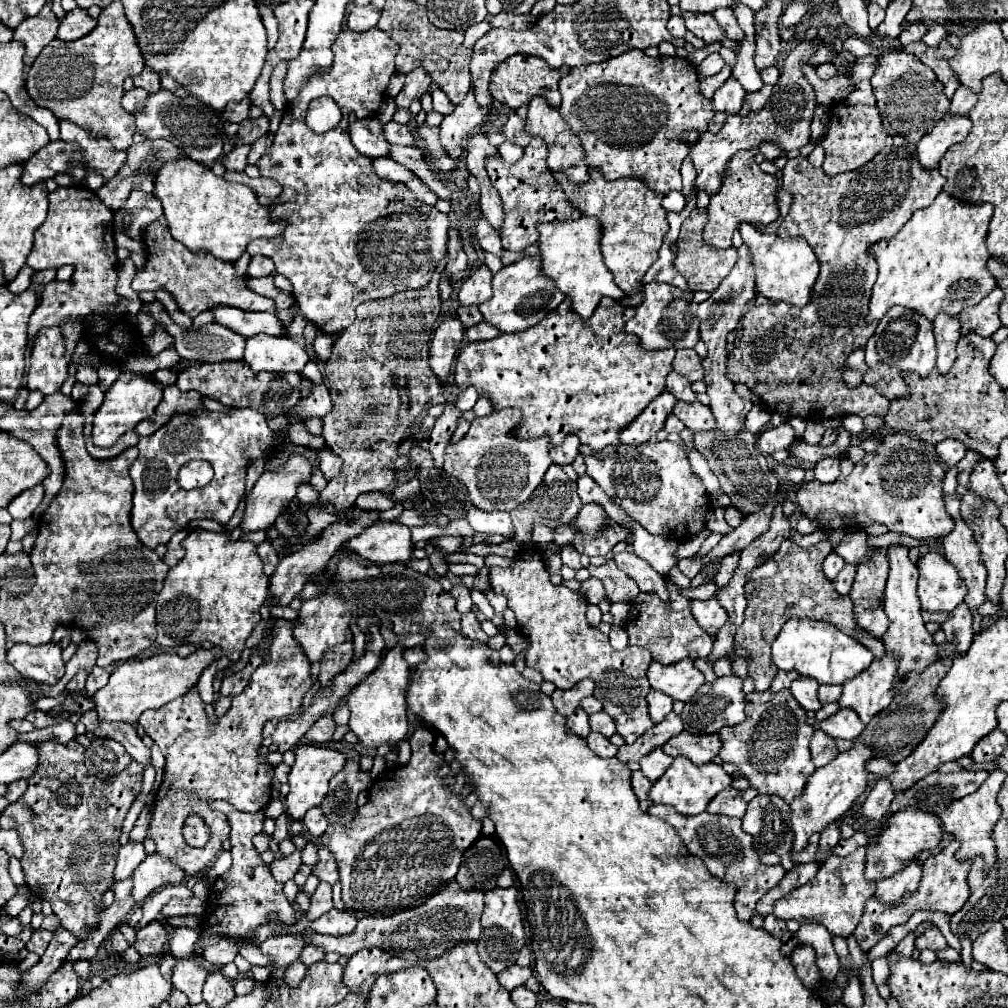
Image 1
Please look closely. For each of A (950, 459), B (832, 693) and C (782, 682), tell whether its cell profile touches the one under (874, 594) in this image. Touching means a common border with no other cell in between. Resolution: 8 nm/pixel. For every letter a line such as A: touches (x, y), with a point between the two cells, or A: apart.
A: apart
B: apart
C: apart

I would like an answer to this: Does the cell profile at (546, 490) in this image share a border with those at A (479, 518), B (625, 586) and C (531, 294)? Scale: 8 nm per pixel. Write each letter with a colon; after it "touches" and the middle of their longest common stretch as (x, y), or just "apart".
A: touches (512, 524)
B: apart
C: apart

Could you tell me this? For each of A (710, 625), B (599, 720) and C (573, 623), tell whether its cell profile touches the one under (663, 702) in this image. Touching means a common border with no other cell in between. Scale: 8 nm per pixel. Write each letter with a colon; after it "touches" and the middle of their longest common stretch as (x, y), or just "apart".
A: apart
B: apart
C: touches (648, 708)

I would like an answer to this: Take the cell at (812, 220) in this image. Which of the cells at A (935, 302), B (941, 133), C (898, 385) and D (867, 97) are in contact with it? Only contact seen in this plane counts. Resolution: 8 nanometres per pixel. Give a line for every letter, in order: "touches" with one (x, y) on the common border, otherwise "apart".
A: touches (905, 222)
B: touches (920, 161)
C: touches (877, 391)
D: touches (861, 166)

